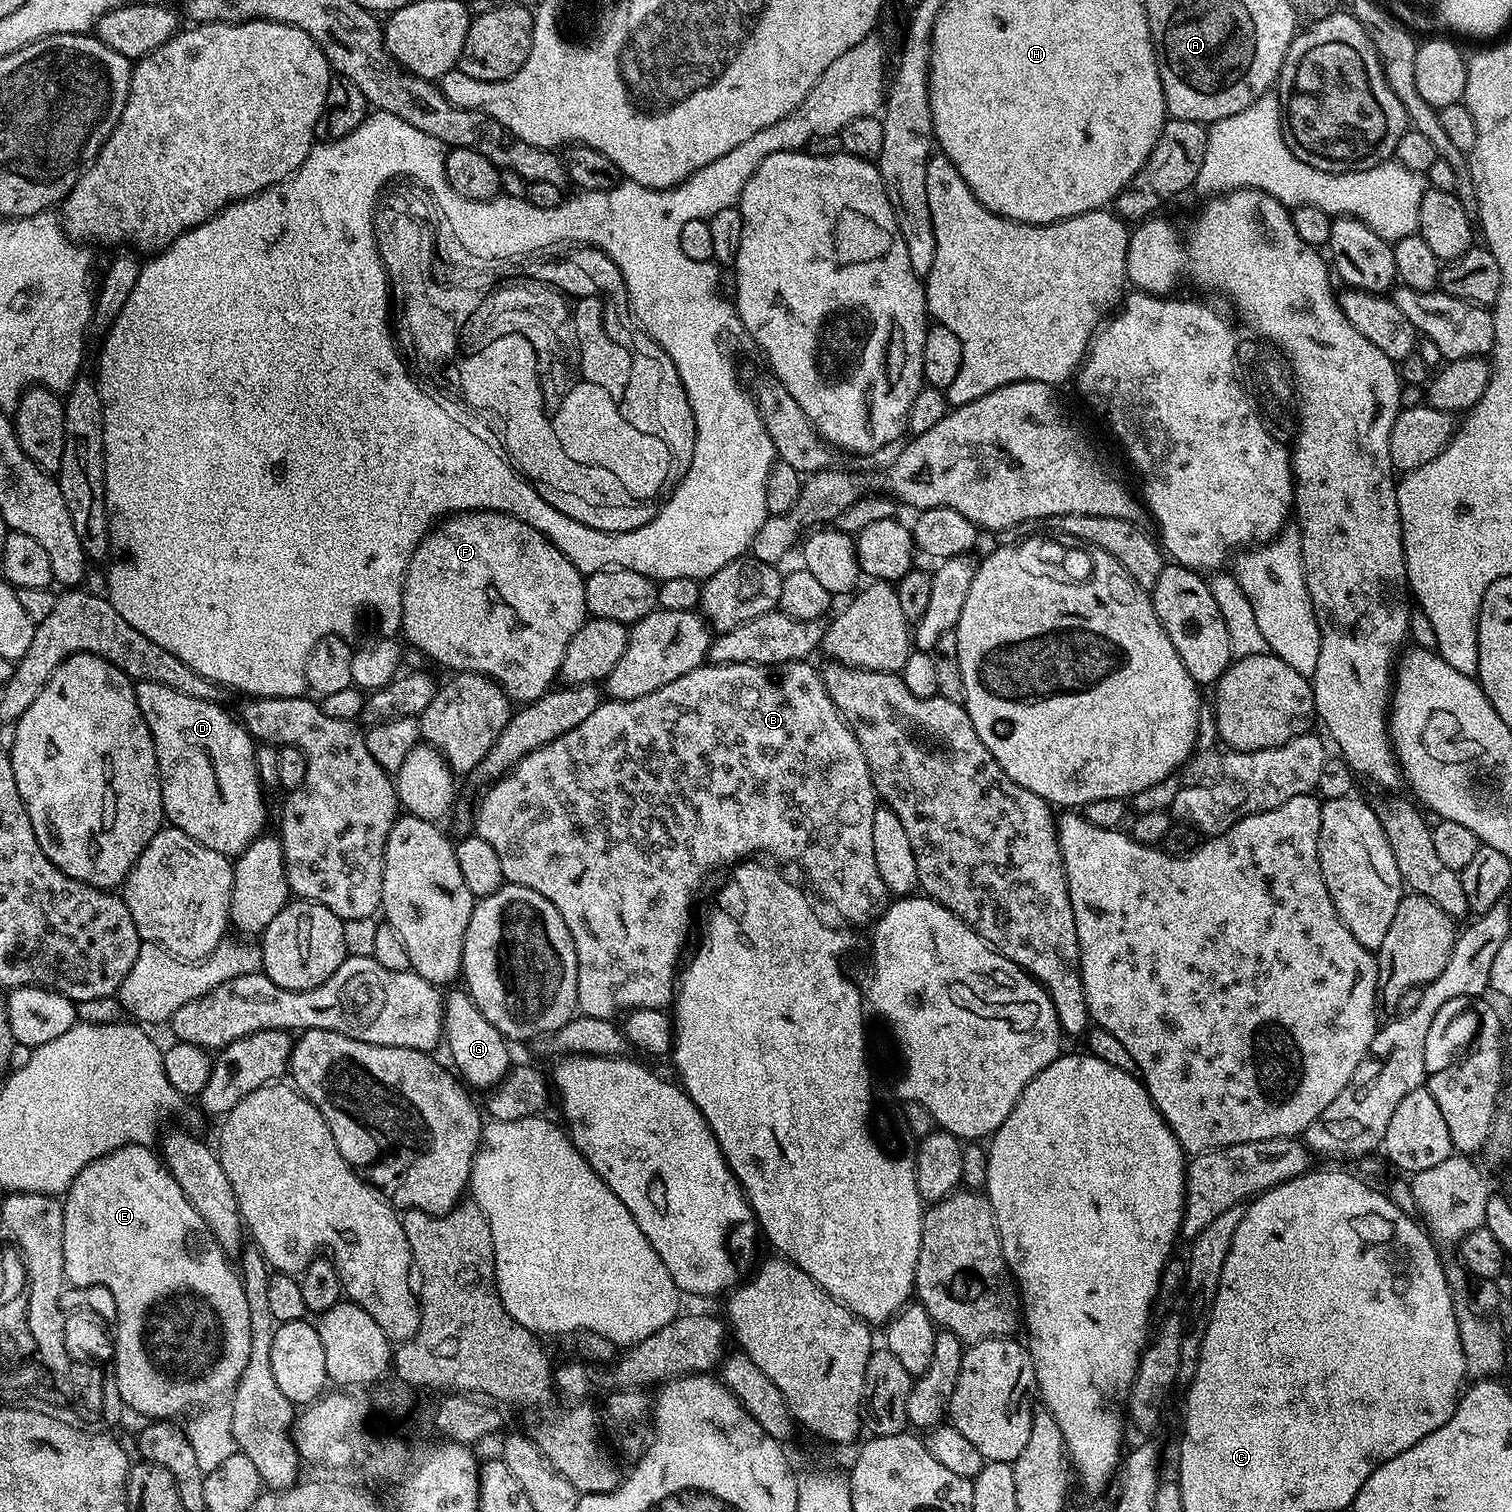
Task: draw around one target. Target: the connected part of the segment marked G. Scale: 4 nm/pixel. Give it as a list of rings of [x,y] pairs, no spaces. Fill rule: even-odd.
[[[467,991],[447,993],[444,996],[444,1039],[452,1051],[451,1067],[458,1073],[465,1085],[483,1090],[491,1090],[504,1081],[513,1067],[512,1052],[509,1041],[490,1022],[486,1022],[486,1014],[478,1010],[478,1006]]]

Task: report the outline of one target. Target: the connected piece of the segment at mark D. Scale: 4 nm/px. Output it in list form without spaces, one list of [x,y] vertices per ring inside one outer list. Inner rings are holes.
[[[139,681],[135,690],[138,710],[142,710],[142,718],[146,718],[154,742],[167,823],[190,834],[190,838],[218,854],[229,858],[239,856],[265,831],[266,789],[260,783],[260,771],[256,765],[257,745],[251,734],[233,713],[232,717],[226,709],[219,708],[219,703],[190,698],[190,694],[178,694],[178,690],[158,686],[158,682]]]

